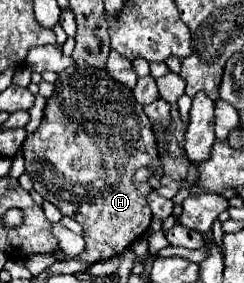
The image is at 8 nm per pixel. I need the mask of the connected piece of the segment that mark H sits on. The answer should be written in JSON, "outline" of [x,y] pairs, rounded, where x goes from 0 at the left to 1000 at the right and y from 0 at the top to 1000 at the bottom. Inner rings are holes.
{"outline":[[[316,216],[234,265],[217,307],[225,322],[193,350],[168,442],[94,505],[102,604],[135,640],[135,668],[184,710],[340,795],[357,873],[316,915],[357,929],[439,922],[496,901],[496,887],[545,866],[611,809],[627,760],[594,696],[619,661],[602,647],[545,647],[545,618],[561,597],[602,590],[643,562],[643,484],[619,456],[619,428],[586,399],[586,371],[545,350],[537,314],[455,279],[430,244],[381,244],[357,223]]]}

